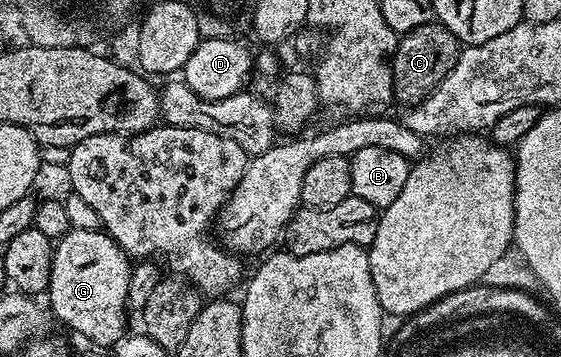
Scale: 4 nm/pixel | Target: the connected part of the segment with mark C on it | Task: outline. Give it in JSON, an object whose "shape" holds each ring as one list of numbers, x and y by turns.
{"shape":[[438,22,422,24,402,33,399,36,399,44,395,47,395,53,391,56,391,96,399,99,403,106,420,104,449,74,449,70,457,66,460,51,461,45,458,38,445,25]]}

